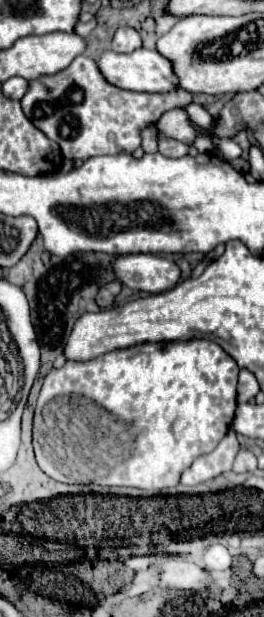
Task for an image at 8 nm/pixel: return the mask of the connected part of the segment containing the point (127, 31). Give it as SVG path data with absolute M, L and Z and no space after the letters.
M118 27L114 39L112 39L112 51L114 53L132 53L142 47L140 35L132 27Z

